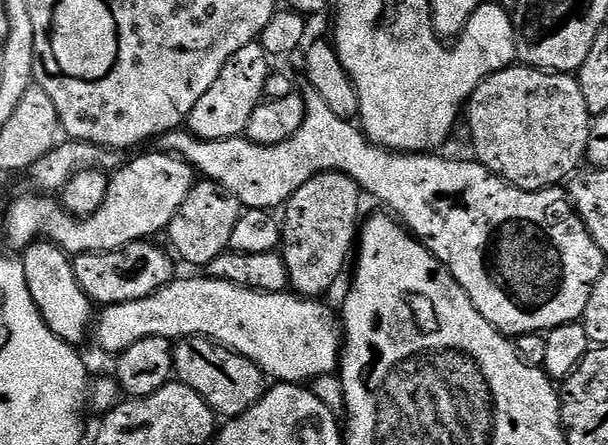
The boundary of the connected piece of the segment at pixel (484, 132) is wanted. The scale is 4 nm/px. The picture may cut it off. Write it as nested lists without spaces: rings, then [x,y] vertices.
[[[511,65],[506,70],[487,76],[479,88],[475,88],[467,103],[467,122],[468,118],[469,138],[477,153],[474,154],[476,161],[520,190],[560,187],[566,179],[578,173],[582,165],[580,162],[586,161],[591,115],[587,100],[583,98],[583,92],[573,74],[555,74],[551,70],[536,70],[533,66]]]

